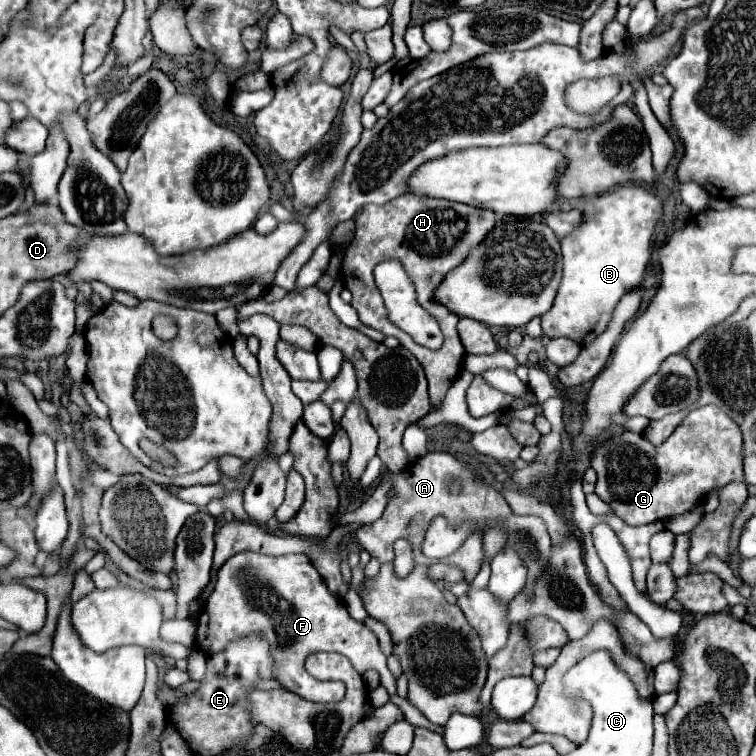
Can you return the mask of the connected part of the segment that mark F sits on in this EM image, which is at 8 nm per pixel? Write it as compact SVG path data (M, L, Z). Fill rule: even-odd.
M240 552L226 560L218 570L214 592L198 616L198 648L204 654L220 654L228 642L258 632L262 632L268 640L276 662L272 676L288 692L322 704L340 700L346 692L343 682L316 680L304 670L304 658L308 654L338 652L344 654L360 674L376 670L380 674L380 684L388 690L388 694L396 694L396 680L386 666L386 656L382 654L376 636L364 624L350 618L346 604L328 592L324 580L304 554L288 554L286 562L286 556L274 558L256 552Z

